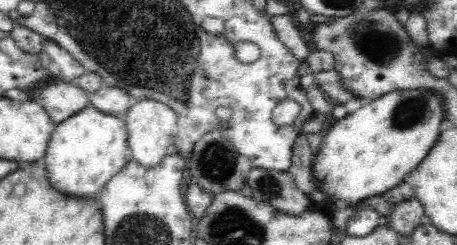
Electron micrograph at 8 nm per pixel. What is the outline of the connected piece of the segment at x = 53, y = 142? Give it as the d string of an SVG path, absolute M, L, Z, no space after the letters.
M90 104L56 125L44 154L48 185L63 196L78 199L99 197L105 185L130 159L123 120L97 112Z

